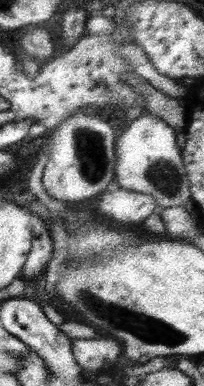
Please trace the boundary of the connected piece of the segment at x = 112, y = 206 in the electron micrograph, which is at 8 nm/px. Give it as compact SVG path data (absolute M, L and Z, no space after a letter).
M118 187L106 189L98 203L102 213L120 226L143 224L157 207L152 195Z

